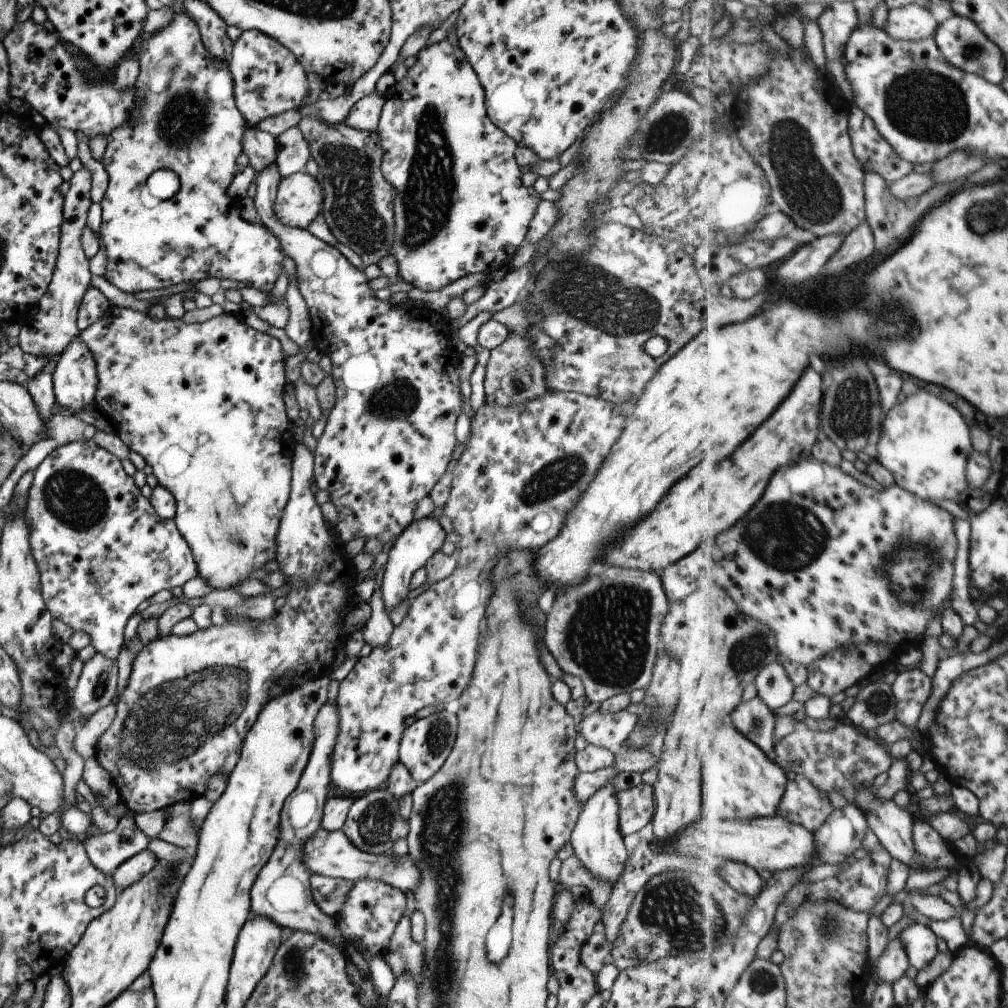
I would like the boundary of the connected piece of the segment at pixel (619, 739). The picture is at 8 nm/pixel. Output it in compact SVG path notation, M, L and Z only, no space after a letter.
M602 708L599 712L594 711L590 716L578 719L577 729L578 734L583 736L587 744L607 748L607 750L610 750L615 755L617 754L617 750L619 750L619 746L627 738L629 732L633 730L633 727L636 725L636 720L636 715L627 712L627 710L607 711Z

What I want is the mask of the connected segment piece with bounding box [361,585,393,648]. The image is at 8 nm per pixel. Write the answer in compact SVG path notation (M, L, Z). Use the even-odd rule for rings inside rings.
M379 585L374 588L368 605L371 609L371 616L369 616L367 622L361 626L364 643L369 644L371 648L383 646L383 644L389 640L391 632L393 632L393 625L389 616L384 611Z

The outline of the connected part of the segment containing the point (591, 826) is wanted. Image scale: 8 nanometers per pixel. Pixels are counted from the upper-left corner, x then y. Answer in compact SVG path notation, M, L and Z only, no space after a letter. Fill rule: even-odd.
M607 783L603 788L598 788L597 792L588 798L583 806L583 812L575 821L575 828L571 830L569 844L573 855L581 864L589 870L593 878L615 886L619 880L627 855L623 847L622 835L617 828L617 800L615 800L615 788L611 783Z

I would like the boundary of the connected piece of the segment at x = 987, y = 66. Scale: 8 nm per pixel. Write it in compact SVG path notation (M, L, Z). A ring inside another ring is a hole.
M953 14L952 17L938 25L938 31L934 37L943 56L951 64L959 66L961 70L967 70L967 72L983 74L983 78L996 85L1005 80L1005 54L1003 54L1003 50L993 40L989 40L985 36L985 32L979 28L978 23L973 22L971 18L962 14Z

